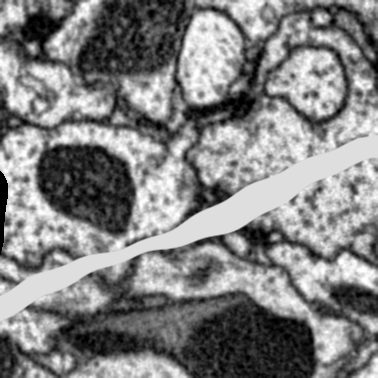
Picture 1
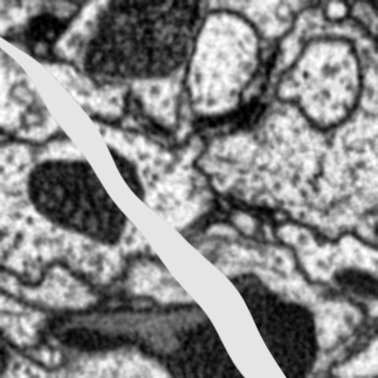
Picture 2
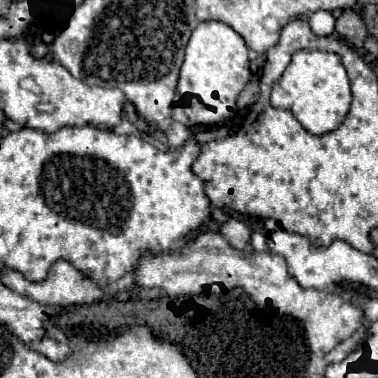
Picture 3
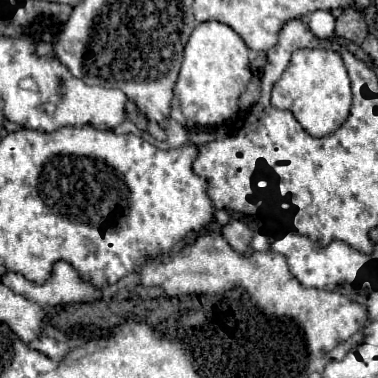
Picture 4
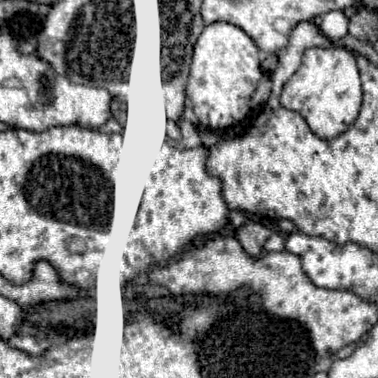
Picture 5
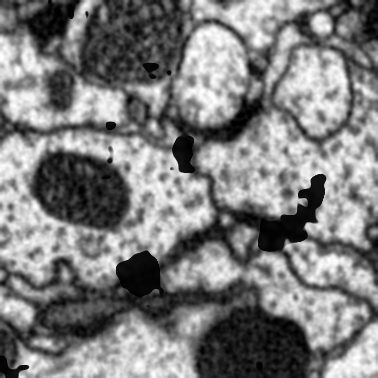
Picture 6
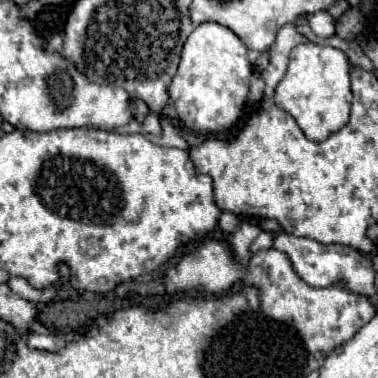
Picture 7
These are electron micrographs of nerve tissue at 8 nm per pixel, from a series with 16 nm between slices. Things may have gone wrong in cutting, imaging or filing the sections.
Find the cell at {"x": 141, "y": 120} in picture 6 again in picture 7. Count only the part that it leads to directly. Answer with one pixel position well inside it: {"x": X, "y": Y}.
{"x": 140, "y": 111}

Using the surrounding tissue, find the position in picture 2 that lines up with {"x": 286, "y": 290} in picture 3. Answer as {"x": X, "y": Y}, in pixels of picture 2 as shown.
{"x": 295, "y": 282}

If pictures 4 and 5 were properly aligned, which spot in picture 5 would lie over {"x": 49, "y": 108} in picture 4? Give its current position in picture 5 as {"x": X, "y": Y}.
{"x": 37, "y": 107}

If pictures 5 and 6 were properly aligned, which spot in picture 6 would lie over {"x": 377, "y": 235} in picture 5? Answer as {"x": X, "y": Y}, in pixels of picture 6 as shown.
{"x": 361, "y": 234}

